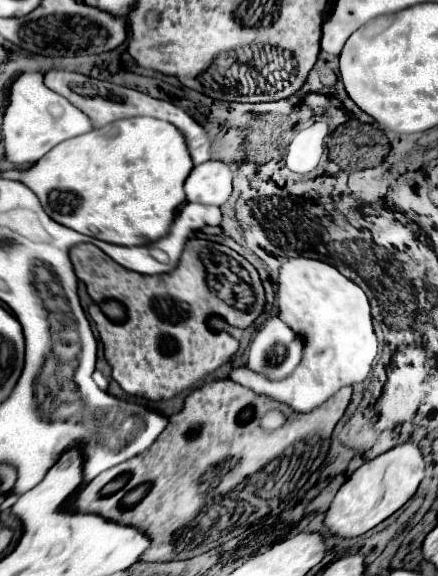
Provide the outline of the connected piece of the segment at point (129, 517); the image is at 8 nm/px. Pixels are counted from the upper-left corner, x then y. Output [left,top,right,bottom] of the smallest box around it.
[75,380,351,560]

